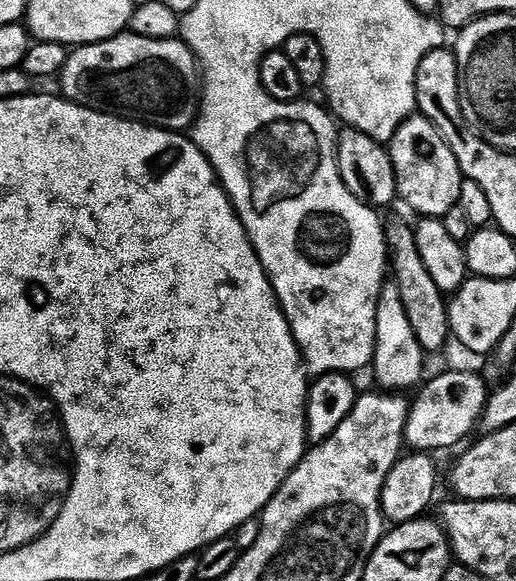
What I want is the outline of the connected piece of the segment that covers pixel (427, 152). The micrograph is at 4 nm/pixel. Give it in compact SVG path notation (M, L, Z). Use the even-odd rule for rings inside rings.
M413 114L394 134L387 145L397 178L399 199L424 218L443 218L455 204L460 203L462 182L466 179L454 158L454 150L442 138L442 134L424 116Z

